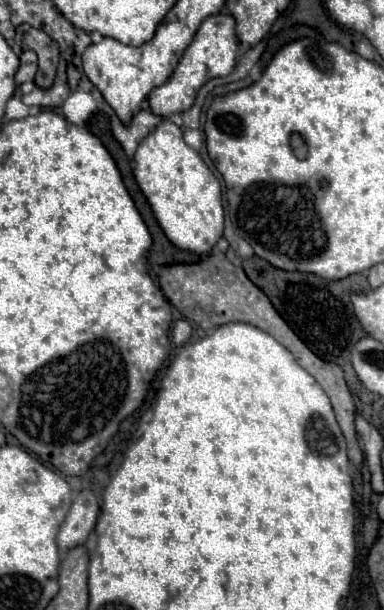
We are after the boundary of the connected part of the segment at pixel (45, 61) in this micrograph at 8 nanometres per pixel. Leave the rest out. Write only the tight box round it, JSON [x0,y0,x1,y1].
[16,24,58,88]

